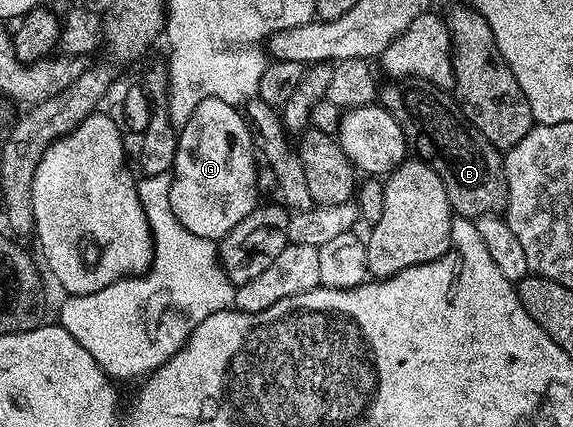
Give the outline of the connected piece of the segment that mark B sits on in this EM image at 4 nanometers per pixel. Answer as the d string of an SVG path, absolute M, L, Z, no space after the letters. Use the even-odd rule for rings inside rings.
M426 79L420 80L419 87L421 90L413 89L407 95L408 103L419 112L417 119L425 134L416 154L426 161L431 160L435 173L439 173L454 216L476 221L484 215L501 215L509 206L502 152L470 125L469 118L446 88L435 87Z

